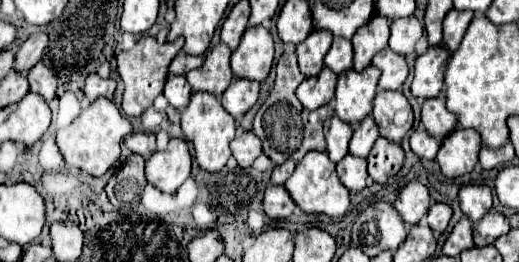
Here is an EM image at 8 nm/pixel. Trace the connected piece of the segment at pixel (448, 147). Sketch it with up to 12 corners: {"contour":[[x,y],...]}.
{"contour":[[456,128],[436,156],[442,174],[472,172],[482,142],[474,130]]}

